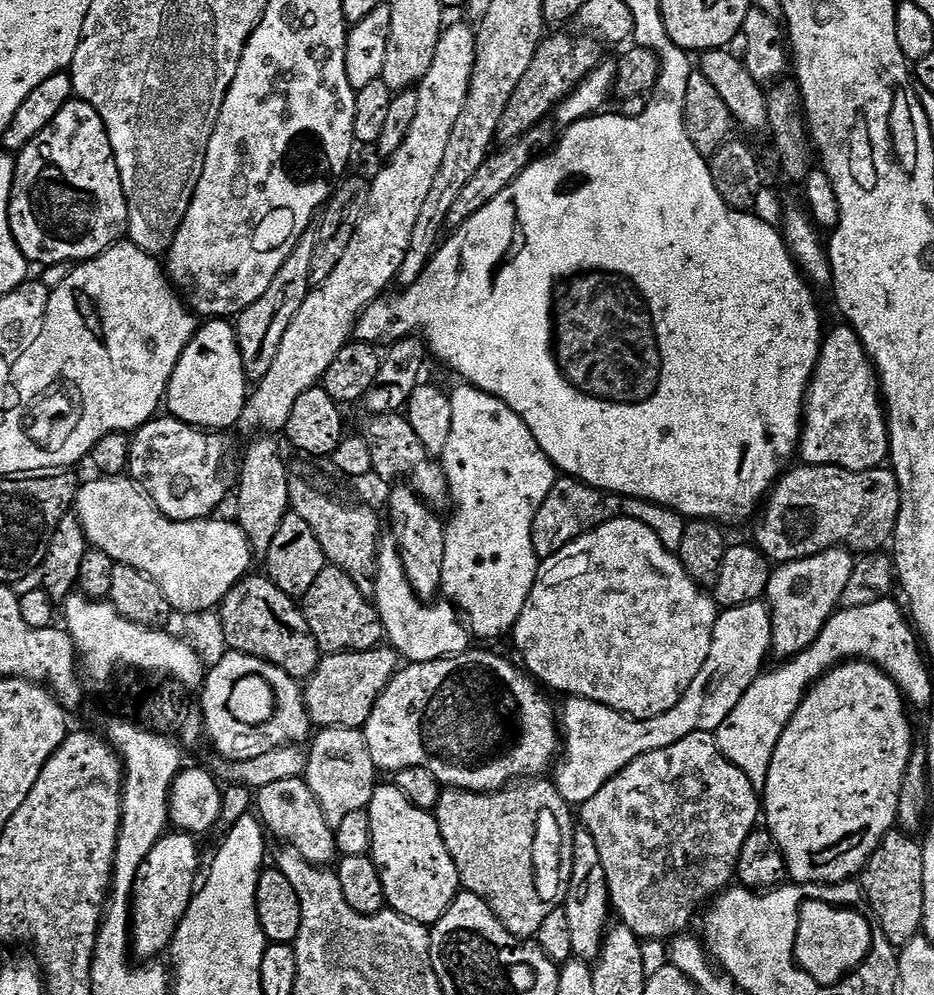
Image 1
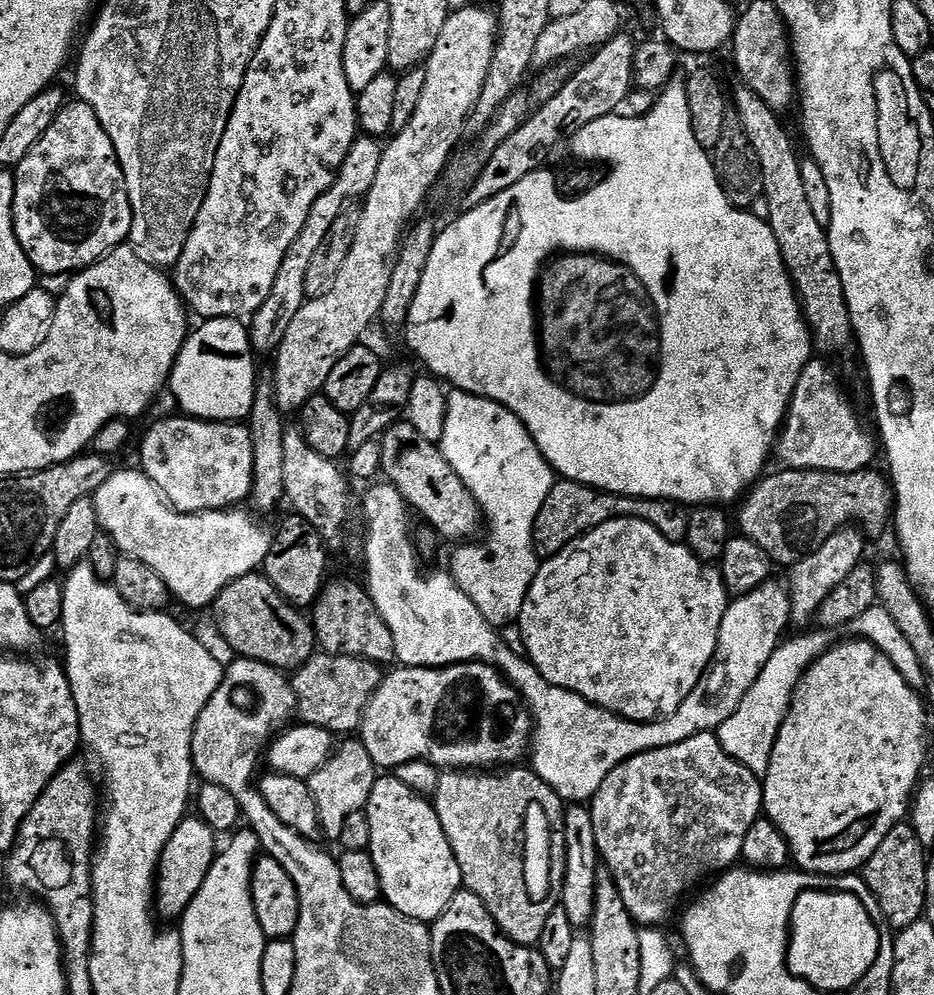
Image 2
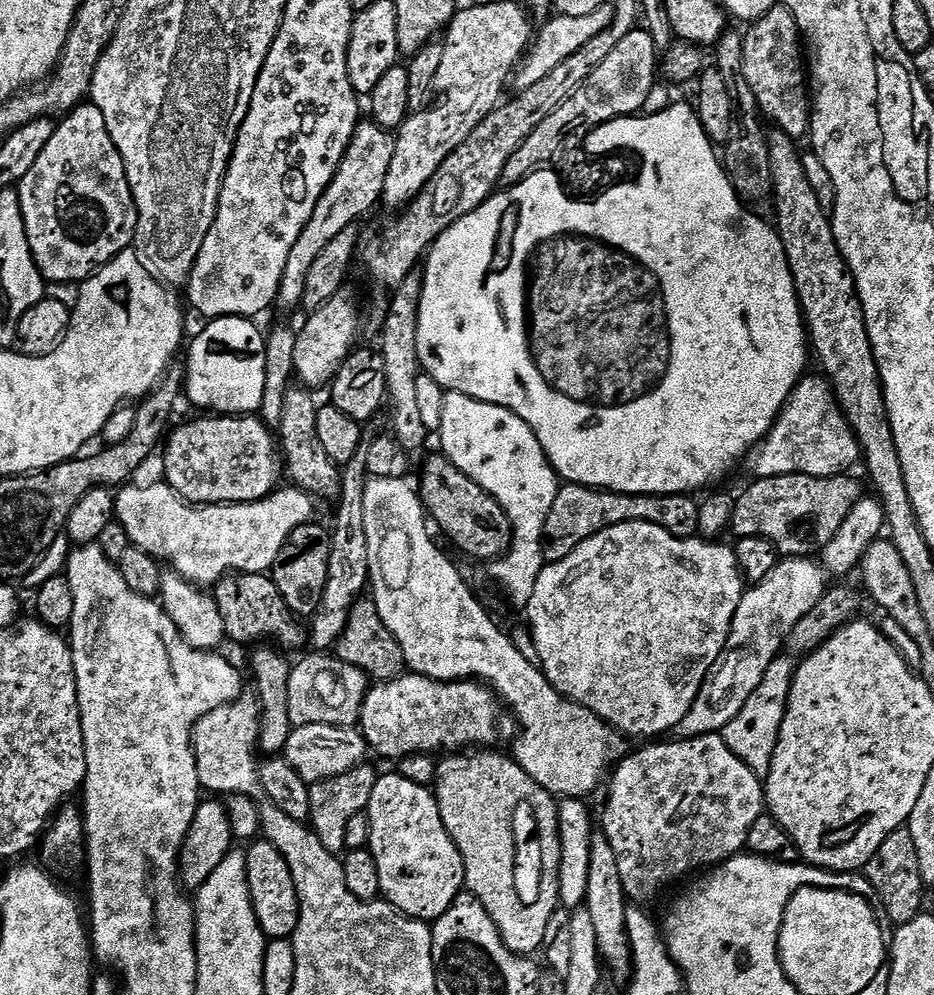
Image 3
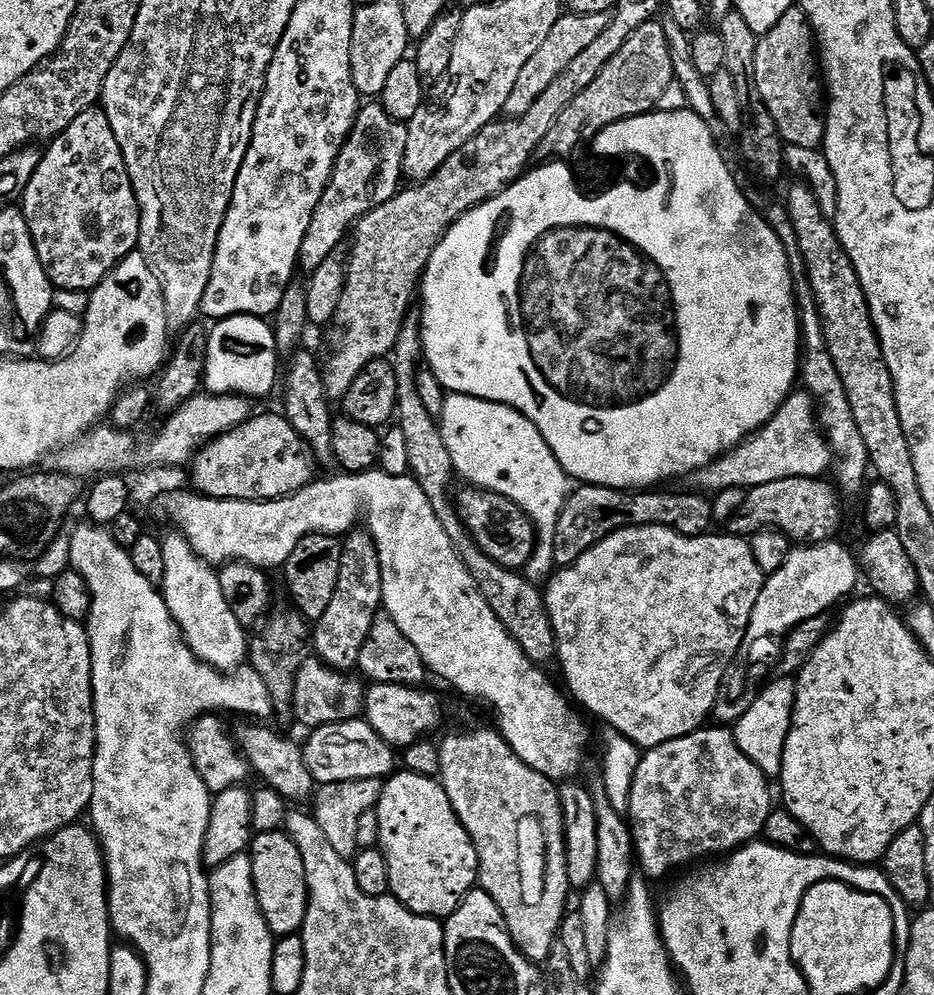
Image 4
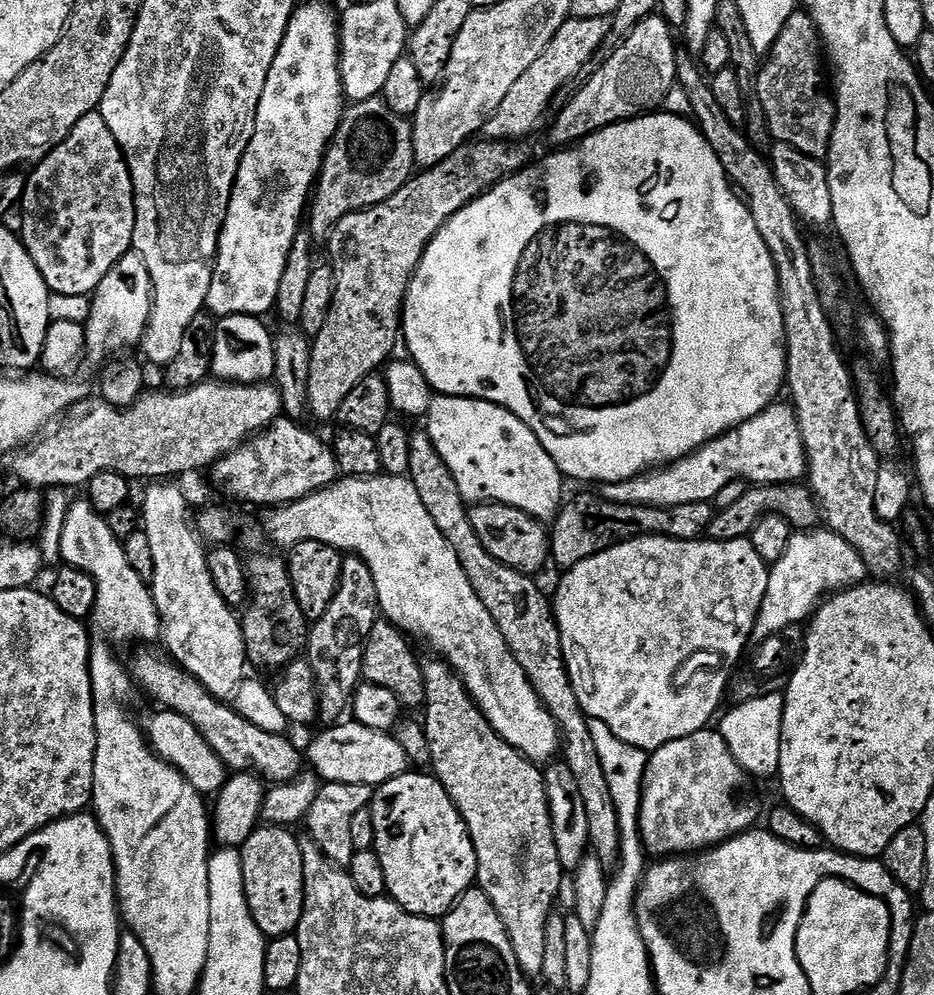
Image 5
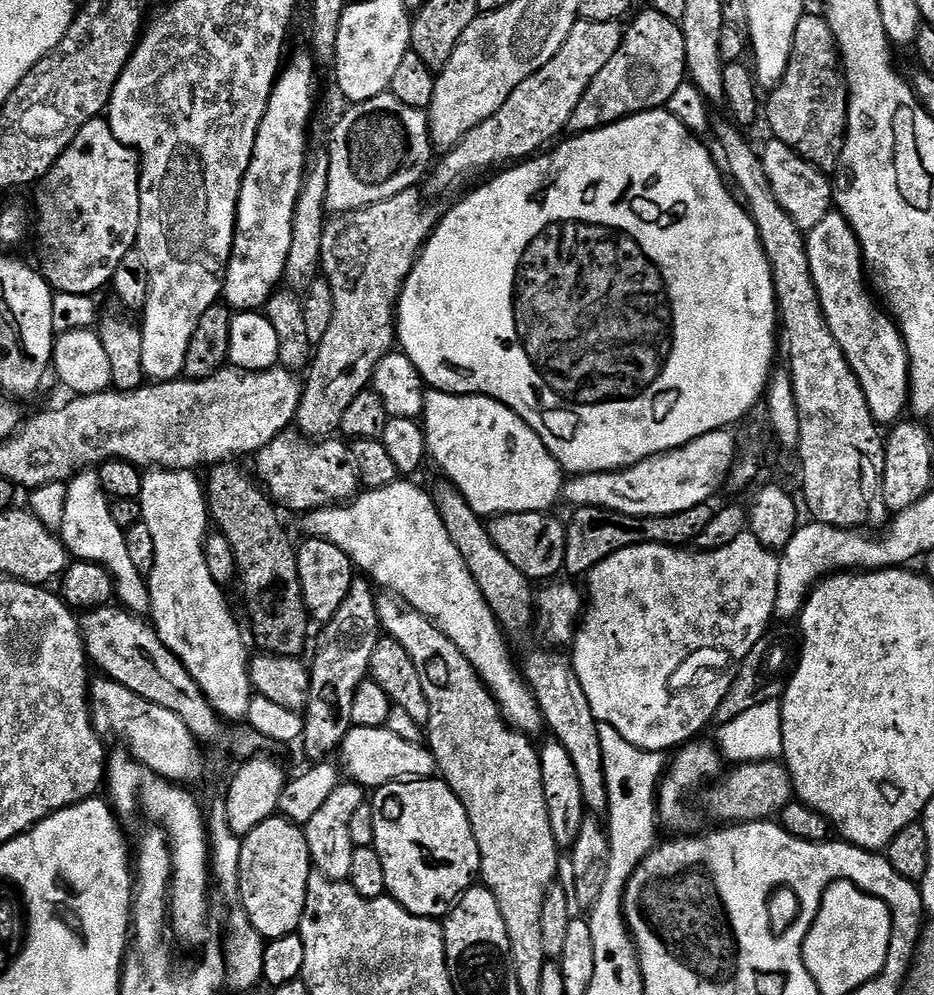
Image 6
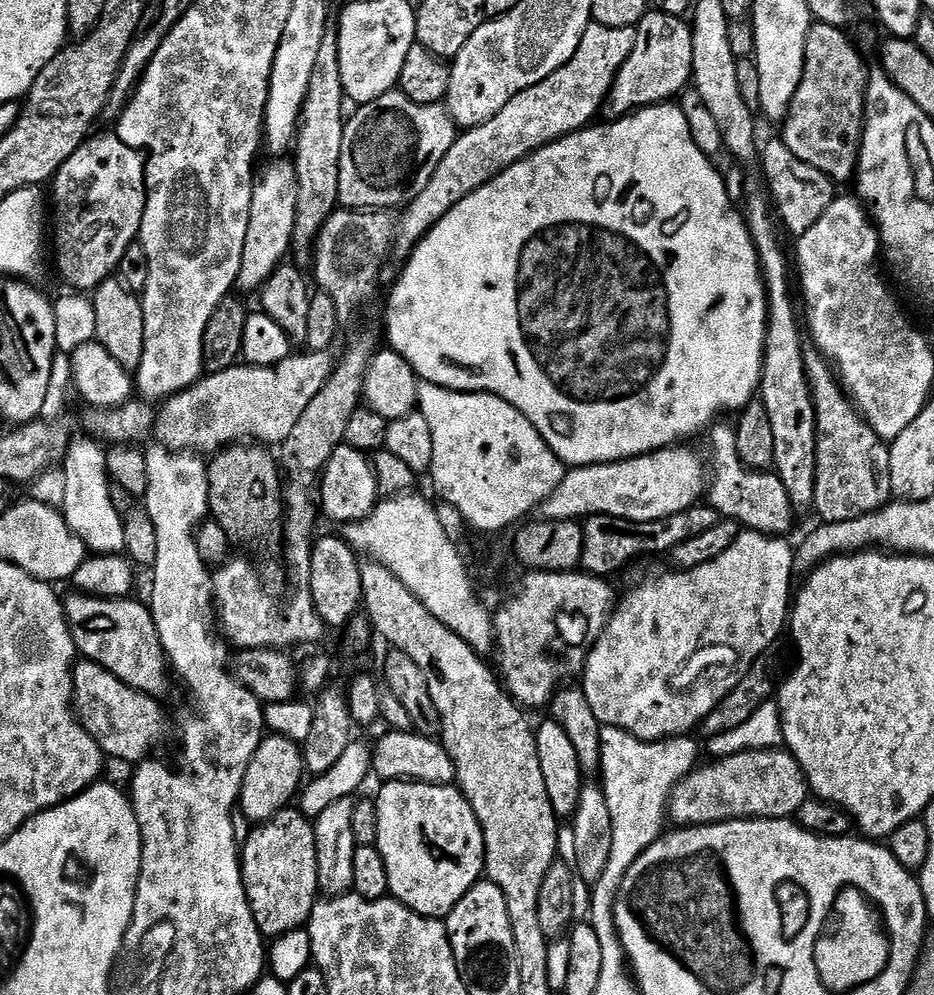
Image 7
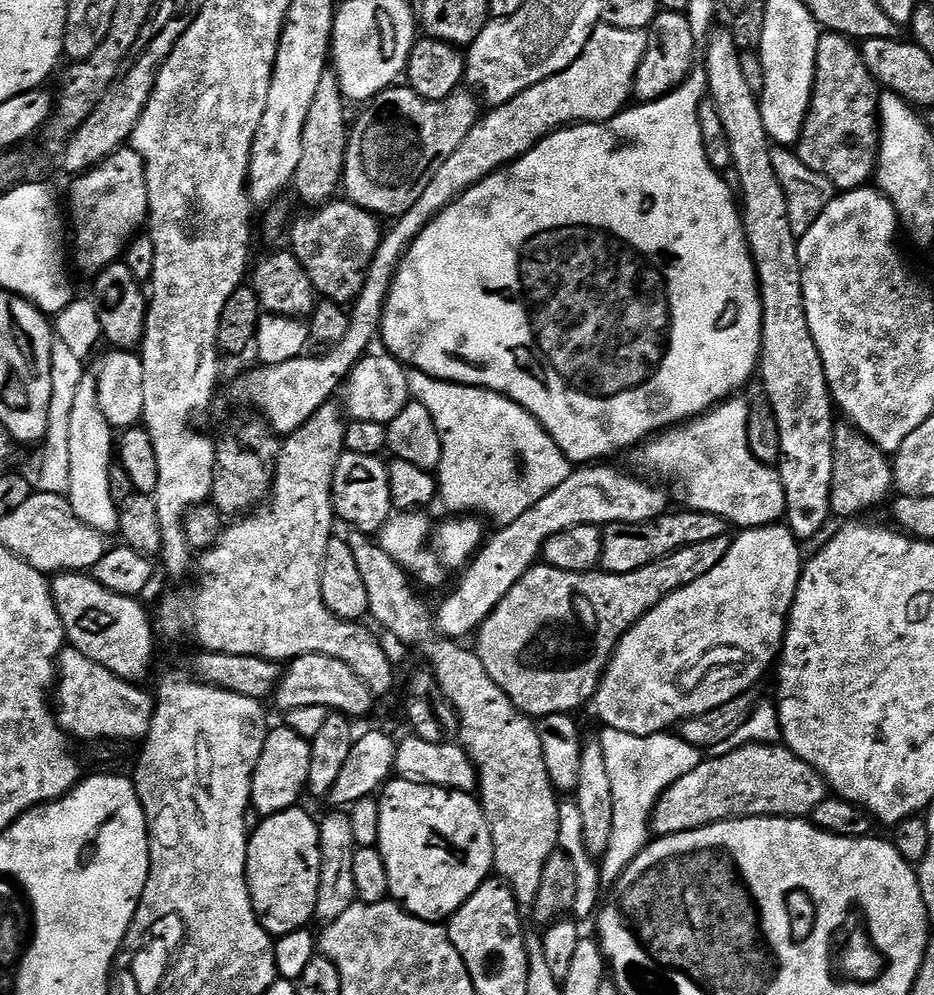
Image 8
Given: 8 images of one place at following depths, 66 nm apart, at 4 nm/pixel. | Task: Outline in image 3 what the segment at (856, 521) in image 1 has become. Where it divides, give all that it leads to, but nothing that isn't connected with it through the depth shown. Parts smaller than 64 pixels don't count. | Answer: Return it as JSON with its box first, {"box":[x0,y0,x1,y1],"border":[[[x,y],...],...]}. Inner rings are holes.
{"box":[730,474,862,558],"border":[[[841,474],[839,476],[775,476],[774,478],[756,478],[751,482],[752,485],[745,490],[744,493],[739,493],[736,496],[736,505],[734,506],[734,514],[732,515],[732,522],[730,525],[731,535],[736,535],[736,538],[747,538],[750,536],[759,536],[762,540],[768,540],[770,543],[775,544],[779,555],[784,558],[808,558],[813,554],[819,553],[823,545],[829,544],[834,538],[834,534],[840,529],[840,523],[848,517],[853,506],[862,498],[860,492],[860,484],[856,480],[851,480],[851,475]]]}

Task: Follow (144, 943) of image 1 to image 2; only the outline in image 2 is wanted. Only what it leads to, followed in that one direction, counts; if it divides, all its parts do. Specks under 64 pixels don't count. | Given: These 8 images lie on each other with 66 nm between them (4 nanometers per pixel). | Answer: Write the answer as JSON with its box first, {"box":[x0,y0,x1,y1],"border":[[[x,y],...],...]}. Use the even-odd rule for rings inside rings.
{"box":[154,815,218,918],"border":[[[189,815],[177,826],[170,842],[166,842],[166,846],[162,850],[160,866],[156,870],[156,894],[154,897],[155,911],[161,917],[163,917],[162,915],[173,916],[173,918],[183,916],[184,911],[190,906],[194,894],[198,894],[210,866],[218,855],[217,833],[207,820],[199,815],[192,815]]]}

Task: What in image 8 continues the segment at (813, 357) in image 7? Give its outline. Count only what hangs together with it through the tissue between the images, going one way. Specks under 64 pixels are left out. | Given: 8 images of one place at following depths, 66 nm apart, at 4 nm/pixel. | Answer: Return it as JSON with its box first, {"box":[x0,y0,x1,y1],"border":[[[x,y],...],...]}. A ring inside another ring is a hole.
{"box":[830,426,894,518],"border":[[[851,426],[837,427],[832,438],[832,450],[834,454],[834,470],[832,474],[832,492],[830,494],[830,506],[832,516],[848,516],[844,518],[856,518],[859,512],[880,504],[884,499],[889,499],[888,491],[894,488],[892,478],[892,464],[889,457],[881,452],[876,445],[870,443],[862,433]]]}

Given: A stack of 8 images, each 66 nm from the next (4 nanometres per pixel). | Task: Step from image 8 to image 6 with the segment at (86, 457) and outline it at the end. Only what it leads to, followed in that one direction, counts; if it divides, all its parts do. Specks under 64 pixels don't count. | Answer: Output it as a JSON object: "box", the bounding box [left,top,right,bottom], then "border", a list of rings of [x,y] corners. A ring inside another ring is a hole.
{"box":[58,470,149,614],"border":[[[82,470],[67,483],[66,506],[58,529],[64,547],[77,560],[93,561],[102,565],[112,576],[114,596],[129,612],[144,614],[149,611],[148,581],[145,573],[134,566],[127,553],[125,529],[114,521],[110,498],[101,486],[99,473]]]}

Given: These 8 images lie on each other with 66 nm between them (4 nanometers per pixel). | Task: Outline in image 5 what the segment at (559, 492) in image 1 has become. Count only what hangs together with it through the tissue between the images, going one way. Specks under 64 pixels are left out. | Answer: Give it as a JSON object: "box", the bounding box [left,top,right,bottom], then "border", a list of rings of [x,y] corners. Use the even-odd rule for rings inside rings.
{"box":[550,494,714,570],"border":[[[600,494],[570,500],[556,513],[550,528],[550,560],[553,565],[557,564],[560,570],[578,566],[578,562],[610,546],[639,536],[669,536],[675,540],[701,539],[707,533],[714,515],[713,505],[709,502],[690,502],[686,506],[655,508],[610,502]]]}

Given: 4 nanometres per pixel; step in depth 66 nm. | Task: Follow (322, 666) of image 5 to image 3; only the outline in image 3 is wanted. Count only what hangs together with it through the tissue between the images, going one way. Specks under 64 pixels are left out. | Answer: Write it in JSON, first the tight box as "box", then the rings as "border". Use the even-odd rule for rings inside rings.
{"box":[311,422,381,651],"border":[[[370,422],[363,427],[362,442],[358,444],[357,453],[354,457],[350,458],[350,462],[343,465],[341,469],[340,487],[338,489],[338,497],[340,502],[338,504],[338,512],[336,514],[336,522],[332,525],[332,546],[330,554],[329,569],[327,571],[327,584],[326,590],[323,592],[323,602],[321,609],[316,613],[311,621],[312,624],[312,645],[317,651],[329,651],[335,643],[343,637],[344,631],[348,626],[348,619],[351,616],[353,605],[356,603],[357,598],[362,594],[363,589],[367,589],[371,579],[371,560],[369,558],[369,542],[366,538],[365,528],[365,486],[369,479],[368,464],[370,447],[377,437],[381,435],[381,428],[379,429],[377,423]]]}

